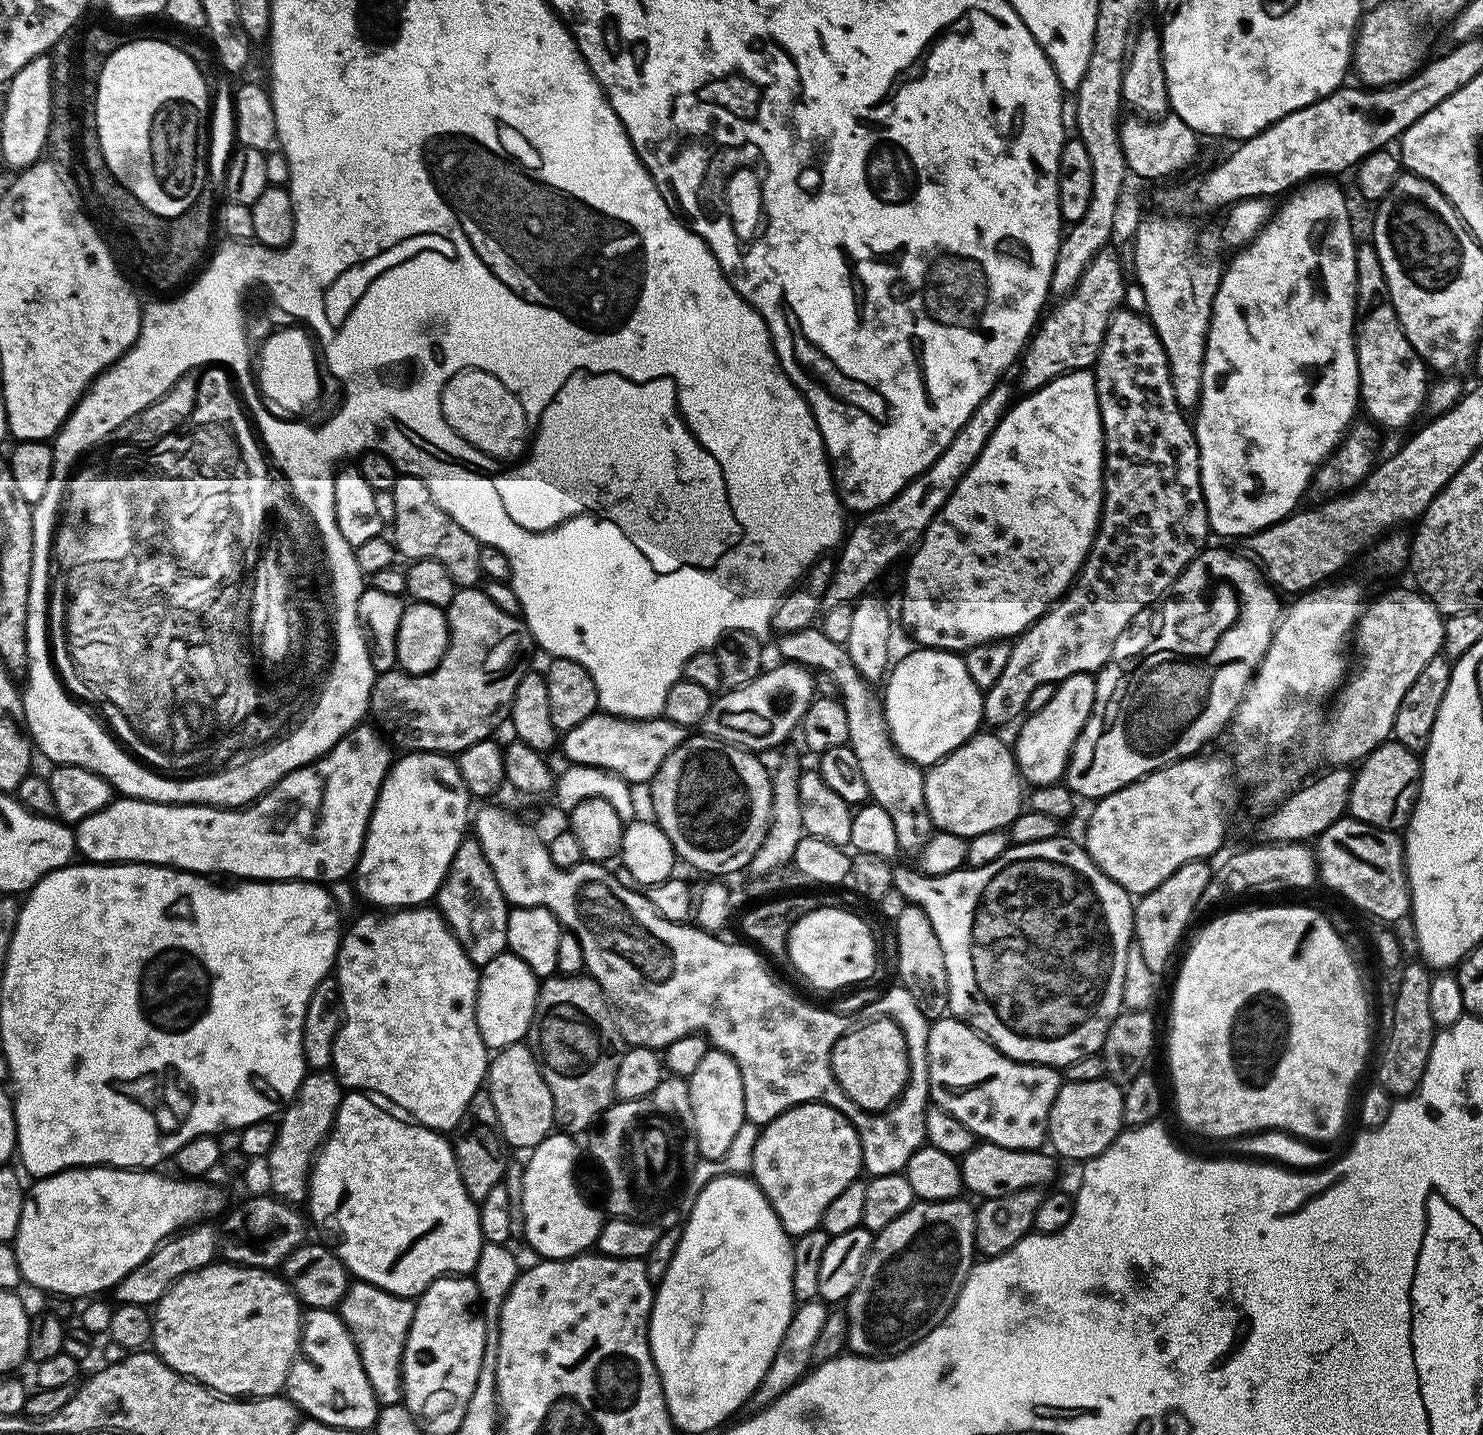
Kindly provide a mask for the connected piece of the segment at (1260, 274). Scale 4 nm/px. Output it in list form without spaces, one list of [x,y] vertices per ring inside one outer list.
[[[1316,178],[1297,187],[1283,201],[1281,208],[1261,228],[1250,243],[1235,253],[1236,256],[1223,269],[1220,285],[1214,298],[1212,317],[1206,342],[1206,362],[1202,366],[1202,398],[1194,413],[1194,431],[1200,455],[1200,481],[1206,502],[1208,526],[1220,536],[1241,536],[1247,538],[1254,532],[1284,520],[1297,511],[1304,491],[1310,488],[1316,469],[1336,451],[1353,423],[1360,399],[1360,379],[1356,361],[1356,249],[1358,240],[1352,237],[1352,220],[1348,217],[1348,200],[1338,185],[1331,179]]]

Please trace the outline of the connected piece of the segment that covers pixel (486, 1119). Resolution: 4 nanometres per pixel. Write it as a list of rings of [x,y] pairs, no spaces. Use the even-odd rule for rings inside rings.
[[[486,1090],[478,1091],[466,1106],[466,1114],[458,1122],[451,1133],[450,1143],[456,1156],[456,1165],[460,1168],[462,1186],[470,1194],[470,1198],[480,1201],[494,1190],[505,1179],[508,1168],[508,1156],[504,1136],[498,1126],[498,1114],[494,1111],[494,1102],[490,1102],[490,1094]],[[505,1171],[505,1172],[504,1172]]]

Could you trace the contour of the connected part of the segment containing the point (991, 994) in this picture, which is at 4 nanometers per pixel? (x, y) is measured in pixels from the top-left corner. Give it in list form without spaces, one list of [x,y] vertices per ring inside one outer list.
[[[1057,834],[1054,838],[1043,840],[1042,842],[1030,842],[1029,844],[1012,844],[998,858],[994,858],[994,862],[990,862],[990,866],[978,866],[977,868],[969,868],[967,866],[951,872],[945,876],[926,876],[919,870],[913,872],[897,871],[894,876],[894,886],[901,892],[909,905],[921,908],[926,914],[926,918],[930,918],[930,926],[934,926],[934,934],[938,934],[938,942],[942,946],[942,958],[946,958],[946,974],[948,975],[948,1007],[951,1015],[955,1019],[963,1020],[965,1024],[969,1024],[975,1032],[980,1033],[984,1039],[989,1040],[995,1048],[1012,1060],[1021,1060],[1024,1064],[1047,1064],[1049,1066],[1066,1066],[1070,1062],[1074,1062],[1083,1056],[1095,1056],[1104,1047],[1104,1039],[1110,1030],[1110,1026],[1114,1022],[1114,1018],[1120,1015],[1122,1011],[1122,978],[1126,974],[1126,954],[1128,948],[1134,943],[1134,933],[1132,930],[1132,914],[1134,911],[1134,900],[1130,893],[1122,886],[1118,886],[1105,872],[1097,866],[1088,856],[1088,849],[1083,843],[1067,840],[1064,834]]]

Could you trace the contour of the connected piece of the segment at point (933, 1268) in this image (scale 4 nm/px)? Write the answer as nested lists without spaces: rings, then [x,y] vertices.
[[[964,1198],[920,1200],[912,1204],[906,1214],[894,1218],[890,1226],[872,1237],[872,1249],[862,1266],[858,1286],[854,1286],[846,1301],[847,1351],[858,1356],[883,1358],[896,1356],[922,1342],[930,1330],[947,1318],[976,1255],[976,1208],[973,1205],[968,1205]]]

